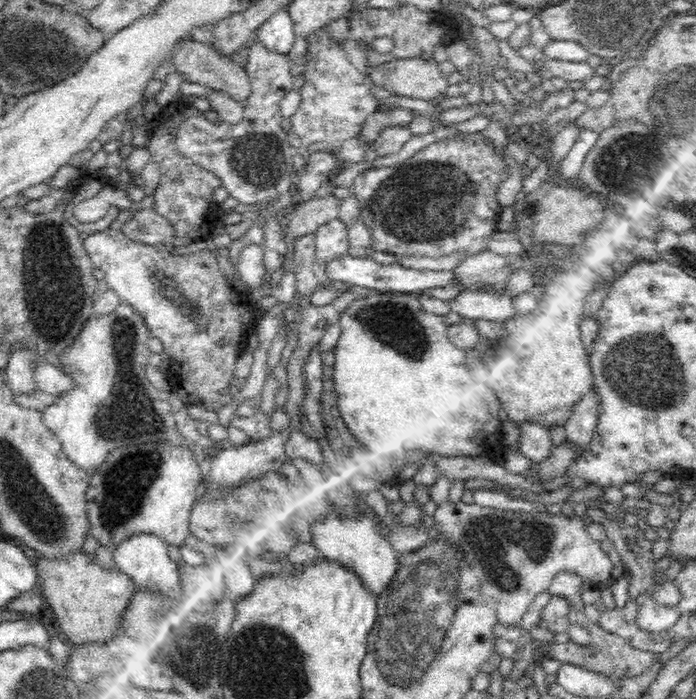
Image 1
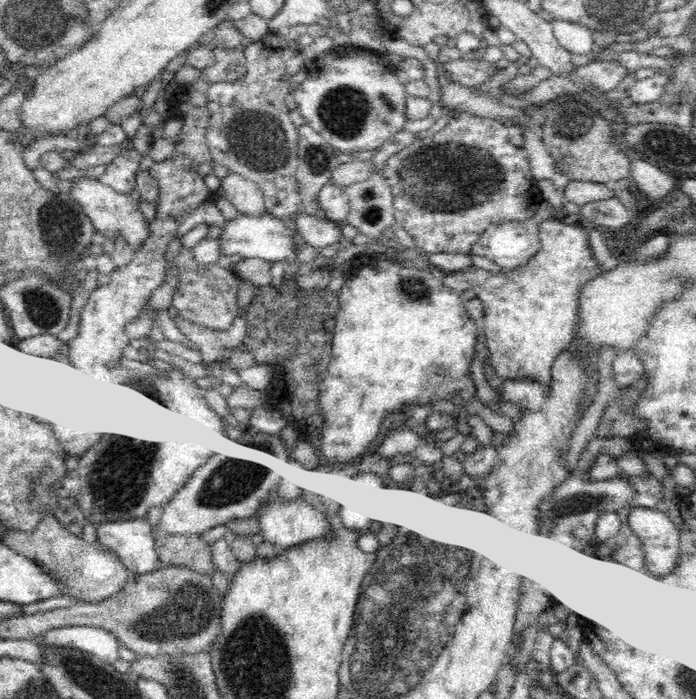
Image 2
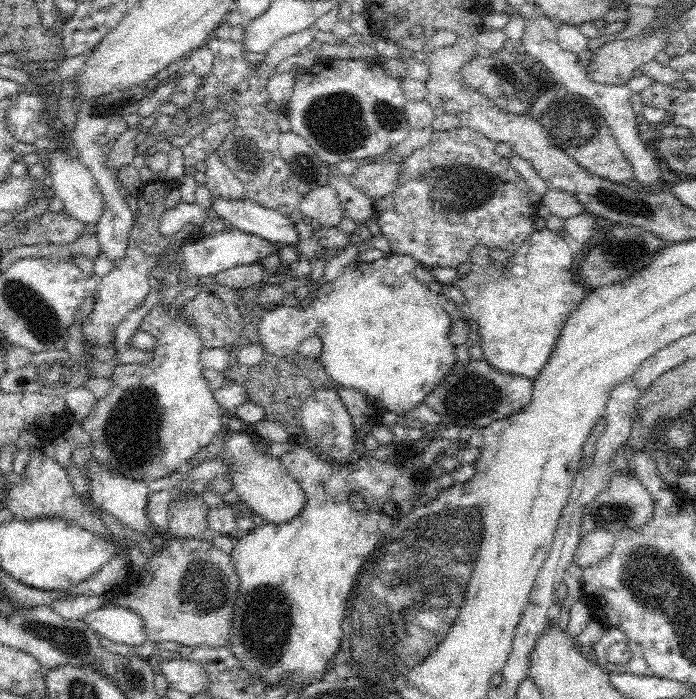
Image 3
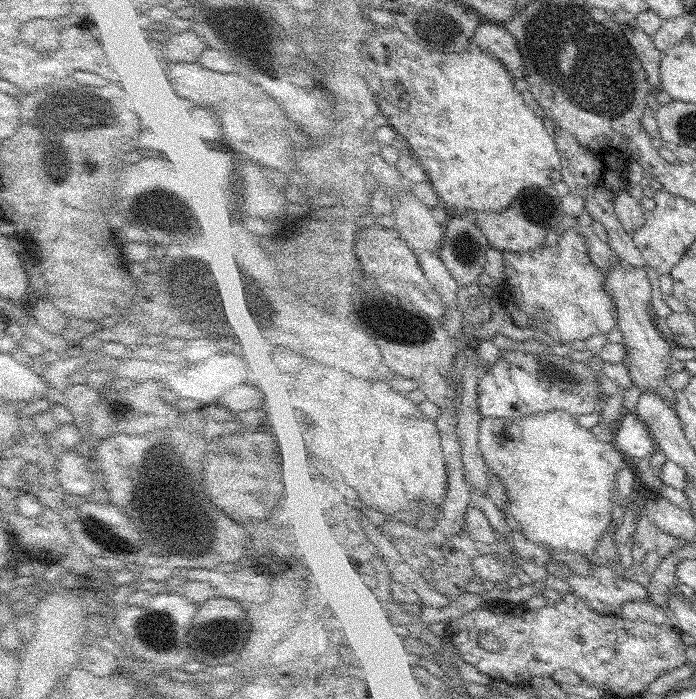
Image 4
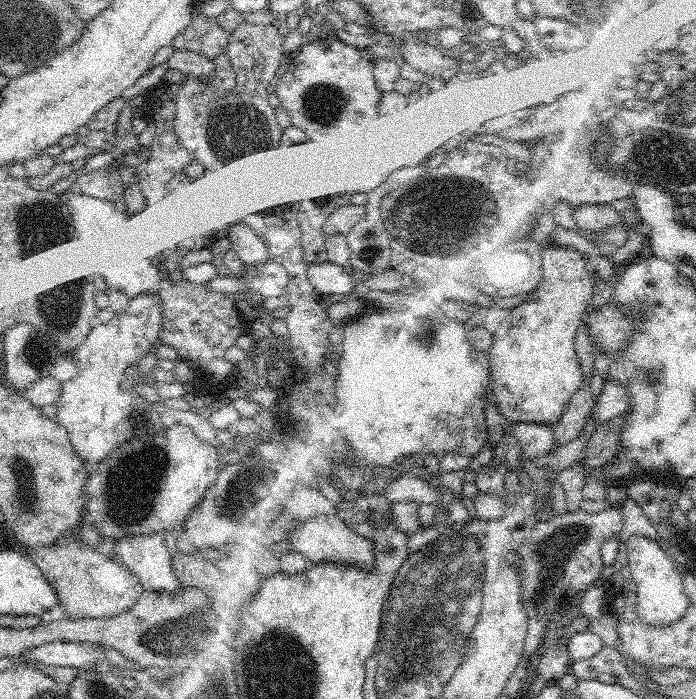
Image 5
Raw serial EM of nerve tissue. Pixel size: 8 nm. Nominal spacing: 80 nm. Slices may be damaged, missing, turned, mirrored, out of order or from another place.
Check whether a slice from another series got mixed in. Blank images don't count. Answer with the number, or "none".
4

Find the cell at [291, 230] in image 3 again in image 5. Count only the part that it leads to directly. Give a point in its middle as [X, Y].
[328, 278]

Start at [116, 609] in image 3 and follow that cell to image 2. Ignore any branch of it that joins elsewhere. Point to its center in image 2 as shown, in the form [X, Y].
[96, 641]

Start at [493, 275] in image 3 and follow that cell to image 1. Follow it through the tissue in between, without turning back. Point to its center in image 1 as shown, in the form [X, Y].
[553, 370]

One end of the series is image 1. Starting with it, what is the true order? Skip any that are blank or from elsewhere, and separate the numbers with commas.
1, 5, 2, 3

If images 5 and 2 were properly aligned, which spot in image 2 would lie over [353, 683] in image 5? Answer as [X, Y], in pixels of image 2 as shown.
[330, 675]

